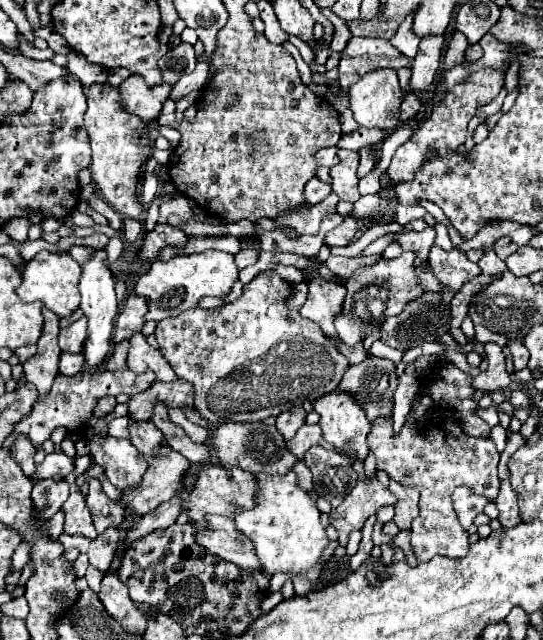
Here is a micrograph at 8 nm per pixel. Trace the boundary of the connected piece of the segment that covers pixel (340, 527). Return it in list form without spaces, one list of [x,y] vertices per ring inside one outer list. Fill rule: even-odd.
[[[378,478],[358,480],[344,502],[330,512],[330,524],[338,530],[338,544],[346,547],[348,534],[352,530],[362,530],[364,522],[376,514],[378,508],[388,504],[396,504],[396,496],[384,488]]]

